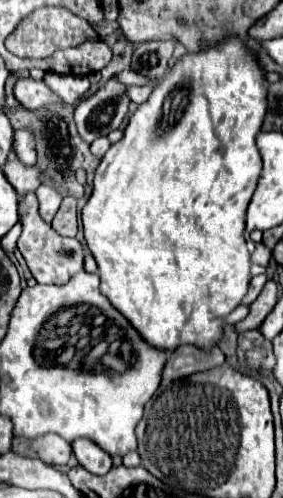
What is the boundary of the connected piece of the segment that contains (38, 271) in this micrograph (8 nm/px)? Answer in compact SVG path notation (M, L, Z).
M34 193L26 195L24 199L20 197L20 215L22 215L22 235L18 239L18 251L26 259L26 265L38 283L64 285L72 275L82 271L84 261L82 243L78 239L58 235L48 223L42 221L42 217L38 215L38 201Z

